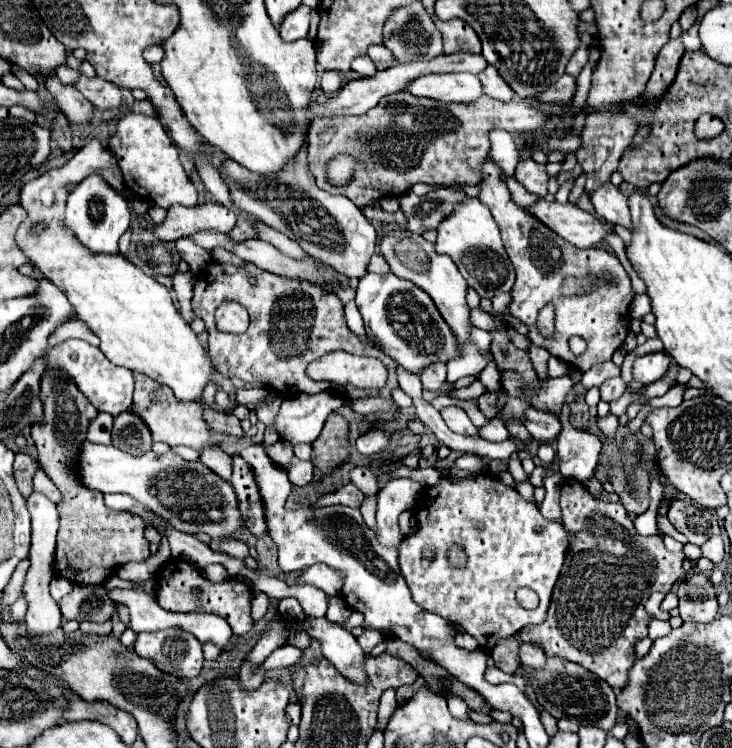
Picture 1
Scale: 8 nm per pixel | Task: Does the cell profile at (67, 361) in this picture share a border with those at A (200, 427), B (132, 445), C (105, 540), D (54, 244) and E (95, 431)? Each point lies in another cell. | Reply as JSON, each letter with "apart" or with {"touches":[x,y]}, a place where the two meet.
{"A":{"touches":[133,391]},"B":{"touches":[121,412]},"C":{"touches":[76,386]},"D":{"touches":[113,362]},"E":{"touches":[107,413]}}

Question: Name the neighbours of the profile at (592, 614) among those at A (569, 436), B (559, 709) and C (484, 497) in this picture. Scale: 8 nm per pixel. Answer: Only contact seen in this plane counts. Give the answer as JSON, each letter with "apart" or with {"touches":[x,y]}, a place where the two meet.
{"A":{"touches":[574,479]},"B":{"touches":[583,667]},"C":{"touches":[555,582]}}

